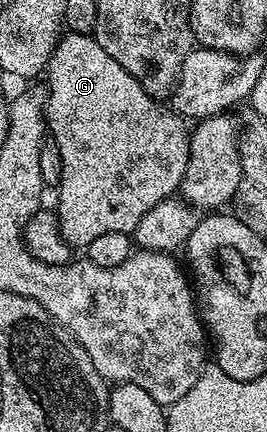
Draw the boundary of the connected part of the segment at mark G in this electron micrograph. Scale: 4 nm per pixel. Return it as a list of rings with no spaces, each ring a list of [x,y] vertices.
[[[76,31],[64,34],[48,59],[45,68],[46,77],[49,93],[47,92],[45,97],[45,121],[48,125],[48,132],[61,153],[61,165],[63,166],[57,184],[57,190],[59,190],[57,214],[61,237],[72,249],[85,249],[89,245],[89,241],[101,237],[101,233],[134,232],[136,225],[141,221],[141,217],[145,217],[145,213],[149,213],[149,209],[153,209],[153,205],[172,198],[179,191],[189,161],[191,136],[188,124],[164,104],[163,108],[159,104],[162,102],[156,96],[150,95],[137,81],[137,77],[133,77],[133,73],[125,73],[125,68],[118,61],[113,61],[113,57],[109,57],[109,53],[105,53],[105,49],[101,49],[101,45],[96,41],[94,34],[82,35]]]

